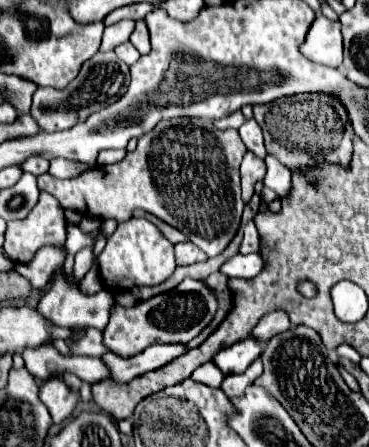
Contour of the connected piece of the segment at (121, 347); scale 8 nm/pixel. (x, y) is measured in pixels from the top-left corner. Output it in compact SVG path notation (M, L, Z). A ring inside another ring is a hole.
M184 278L174 290L158 294L150 300L140 302L134 308L116 304L112 308L110 322L104 330L104 344L118 356L134 356L152 344L178 344L196 338L206 328L218 310L216 292L202 280Z

